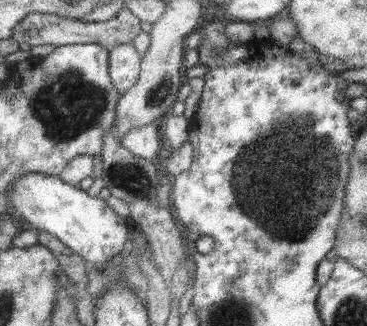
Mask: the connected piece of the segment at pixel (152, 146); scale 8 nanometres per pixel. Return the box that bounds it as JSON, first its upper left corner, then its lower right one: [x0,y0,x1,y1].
[119,121,161,161]

